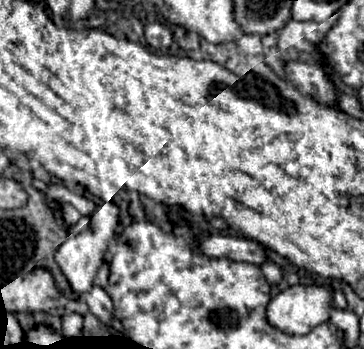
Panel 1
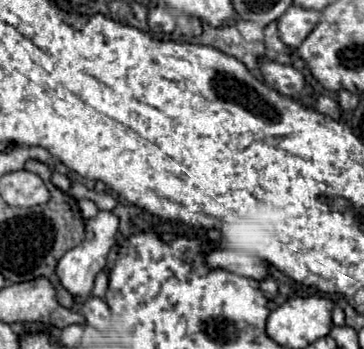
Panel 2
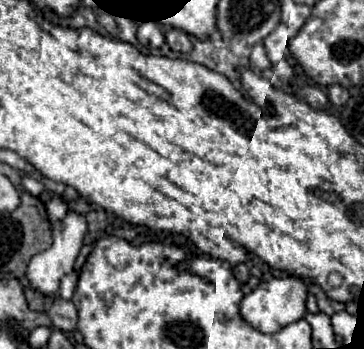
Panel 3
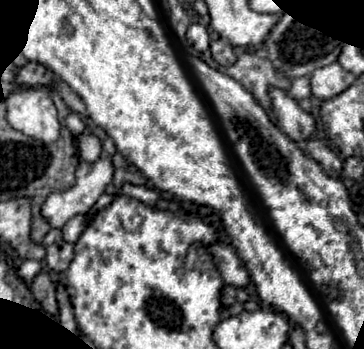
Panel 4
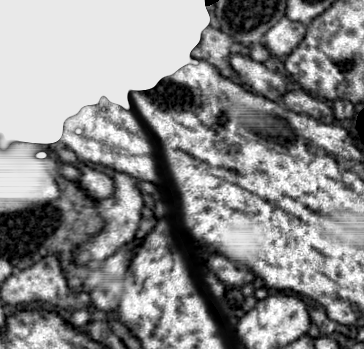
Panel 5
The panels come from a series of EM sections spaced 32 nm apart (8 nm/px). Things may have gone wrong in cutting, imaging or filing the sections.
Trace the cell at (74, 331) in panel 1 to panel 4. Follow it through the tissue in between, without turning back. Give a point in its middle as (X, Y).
(29, 270)

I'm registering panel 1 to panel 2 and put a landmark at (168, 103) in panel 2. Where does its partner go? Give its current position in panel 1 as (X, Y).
(167, 116)

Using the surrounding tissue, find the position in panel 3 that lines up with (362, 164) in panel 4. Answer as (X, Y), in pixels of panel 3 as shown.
(342, 89)

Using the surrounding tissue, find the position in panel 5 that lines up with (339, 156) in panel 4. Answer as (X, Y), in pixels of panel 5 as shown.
(327, 101)

